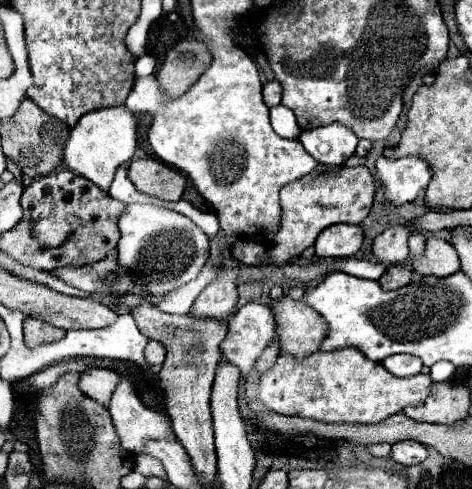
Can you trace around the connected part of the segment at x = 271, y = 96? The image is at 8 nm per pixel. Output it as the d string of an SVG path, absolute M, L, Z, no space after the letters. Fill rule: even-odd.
M276 80L268 82L268 84L264 84L264 88L262 88L262 96L264 96L264 104L266 104L268 108L278 106L278 104L280 104L280 98L282 98L282 86L280 86Z

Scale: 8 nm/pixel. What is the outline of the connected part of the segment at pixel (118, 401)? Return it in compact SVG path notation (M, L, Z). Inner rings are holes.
M129 378L120 380L108 410L120 444L128 452L140 454L140 448L144 448L148 440L164 440L164 436L174 434L170 418L162 412L148 412Z

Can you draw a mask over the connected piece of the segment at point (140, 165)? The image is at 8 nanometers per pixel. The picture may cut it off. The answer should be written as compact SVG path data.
M154 158L132 160L128 168L128 178L140 192L170 202L180 200L186 188L186 176L182 172Z

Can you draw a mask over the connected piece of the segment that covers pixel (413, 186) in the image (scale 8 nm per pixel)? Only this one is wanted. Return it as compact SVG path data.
M386 158L376 160L376 182L388 206L402 206L414 202L418 192L428 186L428 164L420 158Z

